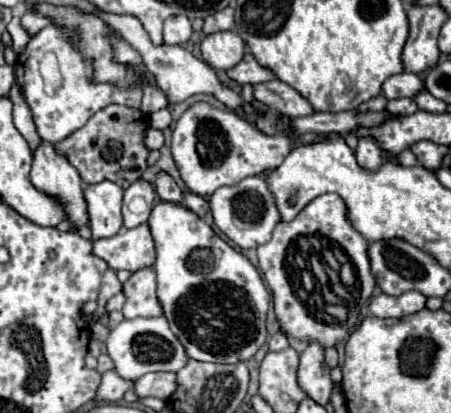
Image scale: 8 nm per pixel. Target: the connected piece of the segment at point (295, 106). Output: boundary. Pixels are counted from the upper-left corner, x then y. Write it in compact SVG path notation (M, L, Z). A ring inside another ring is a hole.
M278 78L264 82L264 84L256 84L254 98L260 100L264 106L280 110L282 114L288 114L292 118L308 116L314 112L314 108L310 106L306 98L302 98L302 94L298 94L294 88L290 88Z

